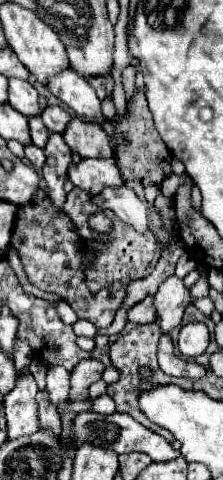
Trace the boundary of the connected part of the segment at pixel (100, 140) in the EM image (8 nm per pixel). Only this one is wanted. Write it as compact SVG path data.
M73 117L69 127L63 133L63 141L71 147L79 157L113 157L113 149L109 145L107 133L101 125Z

